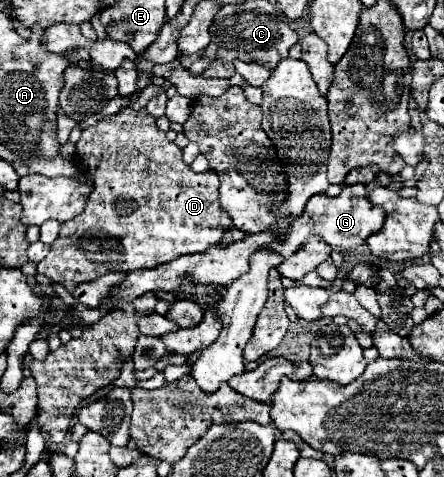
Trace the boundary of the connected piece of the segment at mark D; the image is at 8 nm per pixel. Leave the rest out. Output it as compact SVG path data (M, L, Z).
M123 108L119 114L83 128L81 140L77 142L77 158L83 162L83 170L93 176L95 188L89 196L89 204L79 216L61 224L59 238L51 244L51 252L37 264L39 274L49 276L71 294L79 284L91 282L107 272L157 268L183 254L205 252L209 246L219 244L225 228L231 226L227 212L219 208L217 174L211 170L203 174L191 172L191 168L181 162L181 150L165 138L165 132L157 128L155 118L149 116L147 110L135 112Z

